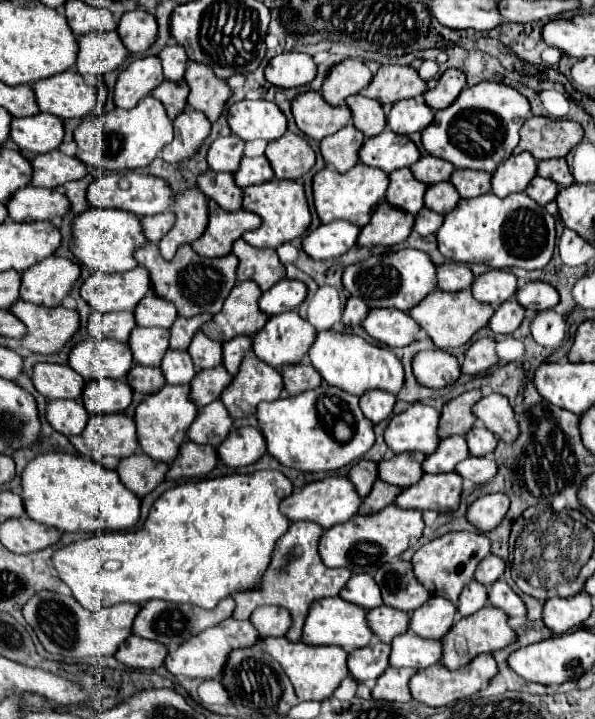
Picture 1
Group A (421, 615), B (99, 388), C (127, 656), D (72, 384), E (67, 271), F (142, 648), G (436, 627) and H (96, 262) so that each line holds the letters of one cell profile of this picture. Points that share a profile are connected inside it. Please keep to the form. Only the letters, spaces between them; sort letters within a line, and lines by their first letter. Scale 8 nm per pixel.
A G
B
C F
D
E
H

